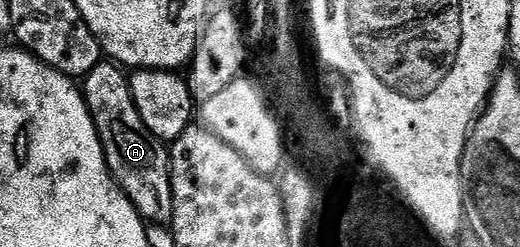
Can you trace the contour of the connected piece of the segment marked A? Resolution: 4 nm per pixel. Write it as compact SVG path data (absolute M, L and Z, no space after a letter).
M110 60L99 61L87 73L87 77L82 79L81 89L115 183L135 205L135 210L142 216L144 223L167 226L173 216L171 155L164 142L153 136L149 128L145 128L141 112L137 112L137 104L133 104L131 79L125 73L124 67Z

